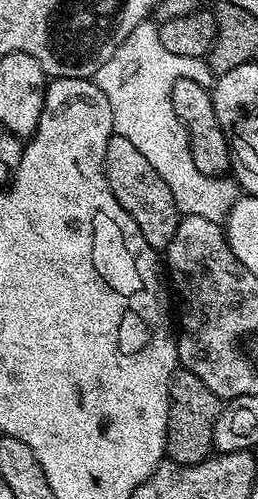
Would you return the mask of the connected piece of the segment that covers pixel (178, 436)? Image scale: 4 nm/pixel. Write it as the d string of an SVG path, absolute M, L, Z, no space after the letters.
M183 368L172 375L168 389L168 435L164 453L171 461L183 466L197 466L213 453L214 424L222 409L222 400L194 376L194 372Z

